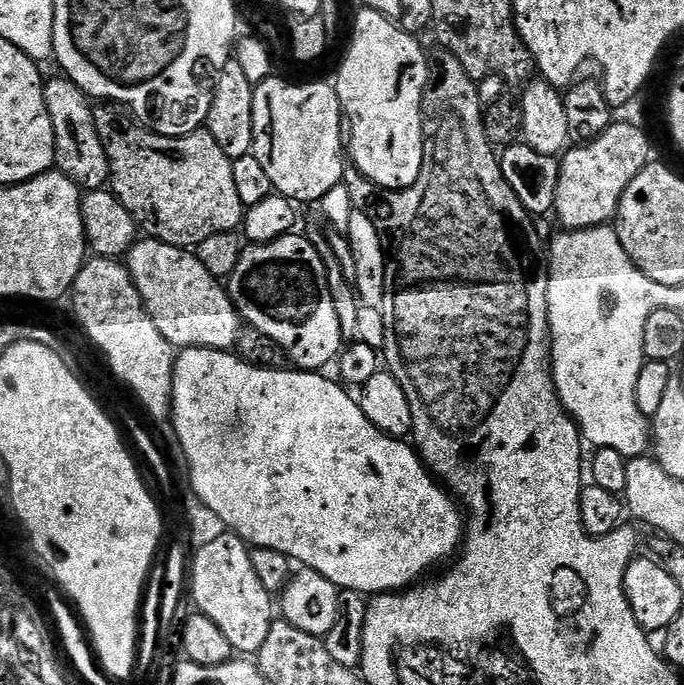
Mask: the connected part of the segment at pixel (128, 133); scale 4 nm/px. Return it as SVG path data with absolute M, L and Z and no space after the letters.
M108 106L97 107L94 111L94 126L98 126L98 134L108 159L110 190L118 202L130 210L137 229L145 237L192 250L213 234L236 232L243 225L246 207L235 186L233 161L222 154L218 142L214 142L208 131L197 130L185 136L160 136L131 119L123 120L111 110L116 111Z

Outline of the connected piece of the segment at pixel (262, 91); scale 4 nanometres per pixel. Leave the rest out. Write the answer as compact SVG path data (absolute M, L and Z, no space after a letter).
M269 78L254 88L254 142L251 153L256 156L273 189L297 205L315 205L334 186L344 179L342 174L342 149L346 132L342 127L340 99L335 87L328 84L287 84L284 80Z

